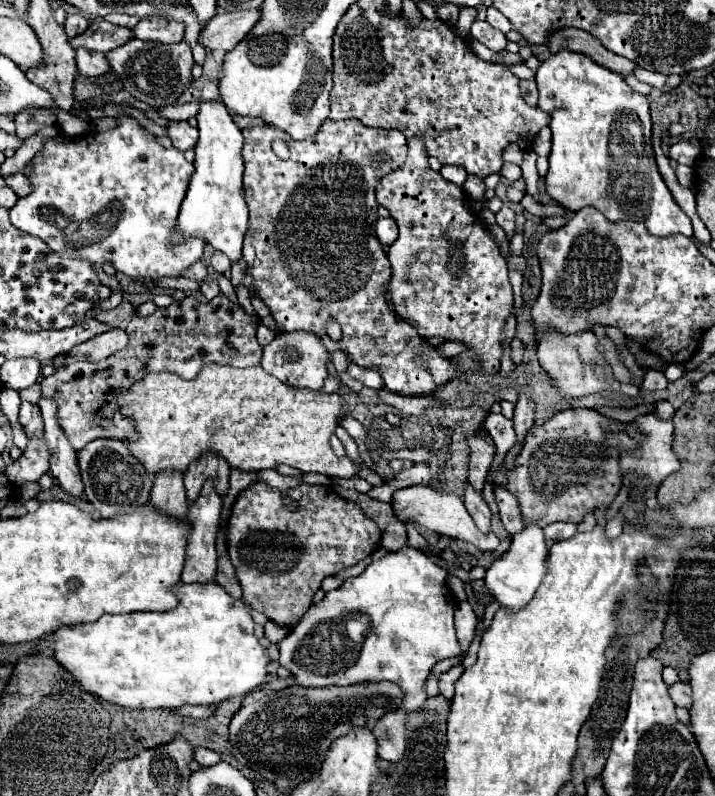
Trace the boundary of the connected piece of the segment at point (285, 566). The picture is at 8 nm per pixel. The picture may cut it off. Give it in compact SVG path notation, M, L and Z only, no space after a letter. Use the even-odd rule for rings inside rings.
M254 482L244 492L238 494L228 520L228 550L230 560L234 562L236 568L236 578L244 592L244 600L254 610L262 612L272 622L286 628L292 628L294 624L300 622L300 618L310 608L310 598L314 596L314 592L320 590L322 580L326 576L338 574L340 570L368 558L374 550L378 550L380 538L382 532L378 524L370 516L366 516L356 502L346 502L338 498L330 486L300 484L296 488L280 492L278 488L268 486L266 482ZM284 494L300 504L296 512L284 508L282 504Z

